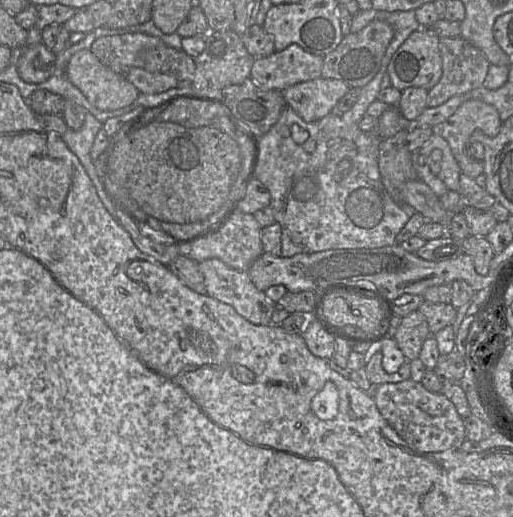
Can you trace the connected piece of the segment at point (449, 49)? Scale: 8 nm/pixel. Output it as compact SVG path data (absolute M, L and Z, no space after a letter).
M461 36L440 38L440 52L442 75L439 82L429 90L429 107L437 107L455 95L464 94L483 86L491 64L480 49Z

